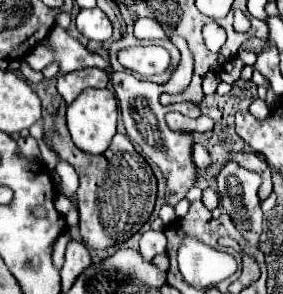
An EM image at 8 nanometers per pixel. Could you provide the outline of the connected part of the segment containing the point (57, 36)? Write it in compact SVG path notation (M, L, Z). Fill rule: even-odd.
M57 25L51 30L51 34L48 34L47 42L49 42L47 46L39 44L27 54L25 62L31 64L31 68L43 70L51 62L57 62L61 72L73 72L73 70L81 70L89 66L101 68L99 54L89 52L77 38L69 36L63 28Z

